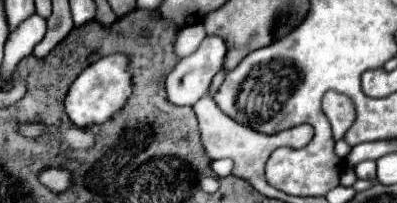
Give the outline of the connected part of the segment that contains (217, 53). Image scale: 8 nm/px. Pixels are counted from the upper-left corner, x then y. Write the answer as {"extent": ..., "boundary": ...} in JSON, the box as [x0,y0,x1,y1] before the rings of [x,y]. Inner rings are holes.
{"extent":[166,36,226,106],"boundary":[[[206,36],[202,40],[200,48],[192,56],[182,58],[178,62],[178,66],[168,74],[168,78],[166,78],[168,100],[172,104],[178,104],[178,106],[194,106],[200,98],[208,96],[212,78],[224,66],[224,56],[226,56],[226,44],[224,44],[224,40],[218,38],[218,36]]]}

